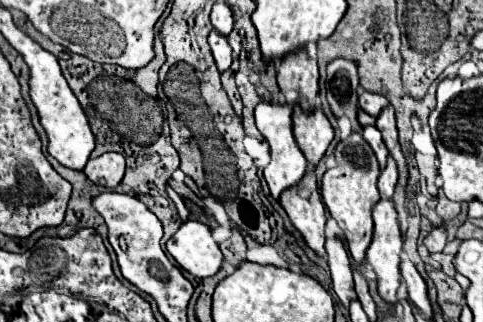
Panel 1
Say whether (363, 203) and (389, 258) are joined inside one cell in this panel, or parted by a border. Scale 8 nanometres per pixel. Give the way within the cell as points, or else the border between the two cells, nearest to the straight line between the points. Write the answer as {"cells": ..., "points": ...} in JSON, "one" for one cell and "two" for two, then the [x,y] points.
{"cells":"two","points":[[365,262],[366,252],[371,244],[374,231],[372,212],[381,199]]}

